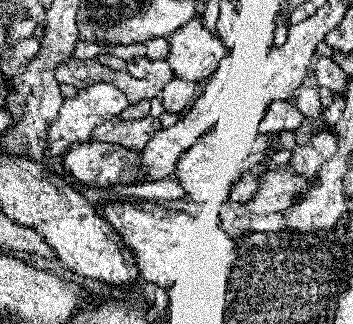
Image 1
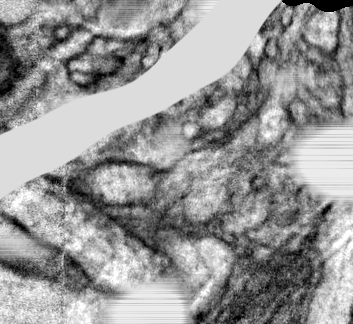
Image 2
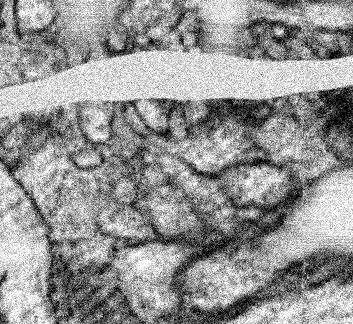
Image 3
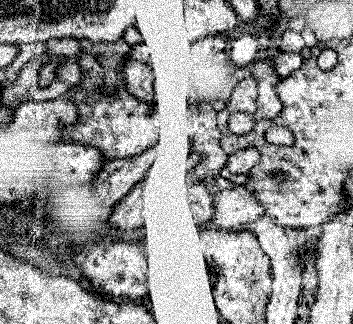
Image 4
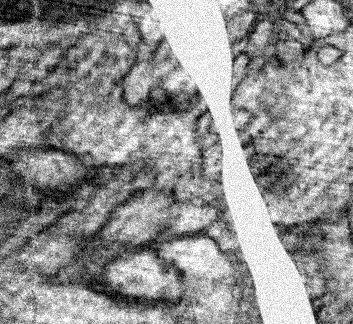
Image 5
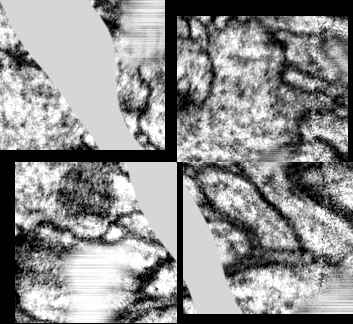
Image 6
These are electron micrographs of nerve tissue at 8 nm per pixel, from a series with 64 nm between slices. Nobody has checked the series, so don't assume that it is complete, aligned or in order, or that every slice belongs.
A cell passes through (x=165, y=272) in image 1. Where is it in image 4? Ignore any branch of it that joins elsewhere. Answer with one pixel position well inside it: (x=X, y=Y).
(x=244, y=287)

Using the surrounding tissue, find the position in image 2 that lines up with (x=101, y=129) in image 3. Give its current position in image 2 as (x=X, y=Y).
(x=268, y=128)

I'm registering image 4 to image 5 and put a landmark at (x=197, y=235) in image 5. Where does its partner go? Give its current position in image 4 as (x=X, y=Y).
(x=236, y=228)

